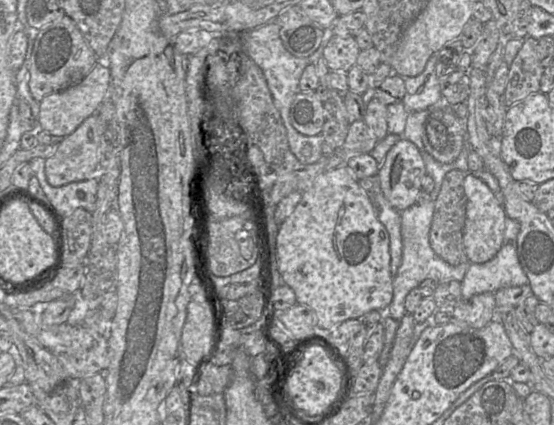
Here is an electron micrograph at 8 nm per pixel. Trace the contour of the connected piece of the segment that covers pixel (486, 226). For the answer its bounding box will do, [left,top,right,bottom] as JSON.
[463,173,507,263]

